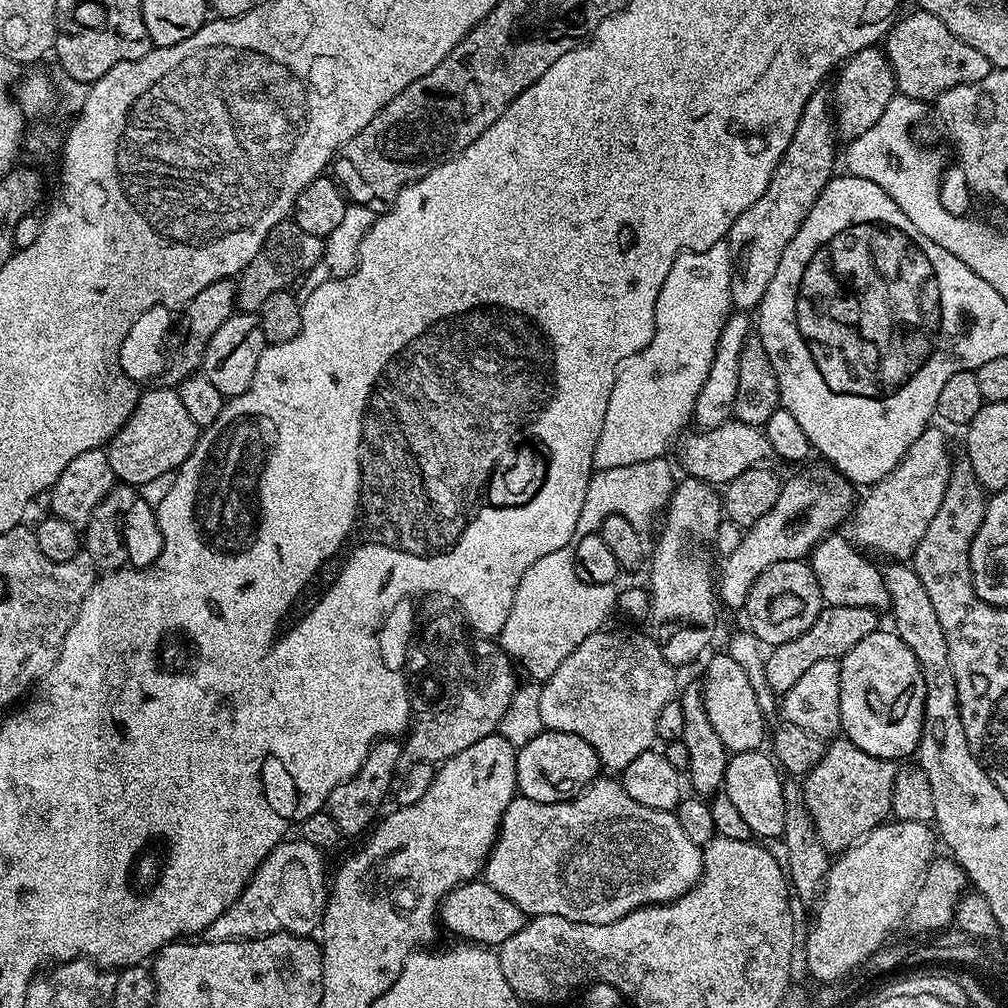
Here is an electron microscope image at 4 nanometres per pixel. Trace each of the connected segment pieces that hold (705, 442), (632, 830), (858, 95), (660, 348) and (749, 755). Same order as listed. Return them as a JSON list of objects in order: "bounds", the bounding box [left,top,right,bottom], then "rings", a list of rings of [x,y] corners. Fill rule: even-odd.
[{"bounds":[679,418,774,486],"rings":[[[729,418],[724,424],[703,430],[688,430],[679,437],[680,464],[687,475],[694,480],[701,480],[713,486],[726,486],[738,474],[751,468],[759,468],[774,456],[772,443],[760,428],[746,422]]]},{"bounds":[482,778,704,924],"rings":[[[597,778],[582,792],[577,792],[570,800],[559,800],[553,804],[534,802],[530,798],[517,795],[515,800],[506,806],[504,817],[500,823],[500,835],[497,836],[492,846],[492,853],[484,861],[482,878],[498,894],[510,898],[514,906],[524,911],[525,917],[534,916],[561,916],[570,922],[582,922],[583,924],[609,924],[626,914],[630,914],[639,908],[647,908],[649,904],[669,904],[682,894],[691,890],[700,881],[700,875],[704,869],[704,854],[701,845],[690,842],[690,837],[678,826],[678,818],[675,812],[663,812],[662,810],[650,810],[650,806],[642,806],[642,802],[634,802],[630,794],[626,794],[623,783],[619,779],[604,780]]]},{"bounds":[830,46,897,142],"rings":[[[880,46],[858,50],[849,60],[845,60],[835,73],[836,89],[831,89],[830,99],[834,105],[834,131],[841,141],[851,142],[858,139],[878,118],[882,110],[890,106],[892,97],[897,95],[896,79],[892,73],[892,64]]]},{"bounds":[593,242,733,470],"rings":[[[721,242],[701,252],[676,257],[658,294],[656,329],[650,342],[638,354],[625,360],[616,374],[614,390],[610,390],[610,402],[606,405],[606,418],[602,418],[602,434],[598,438],[598,446],[594,446],[593,469],[608,470],[663,457],[668,452],[667,448],[671,444],[673,447],[677,437],[689,427],[696,411],[696,399],[698,394],[702,394],[702,386],[706,386],[706,378],[714,362],[722,326],[733,311],[731,281],[732,255],[728,252],[727,243]]]},{"bounds":[722,750,786,841],"rings":[[[757,750],[731,753],[726,766],[722,792],[723,795],[730,798],[730,802],[734,802],[734,806],[742,814],[746,826],[750,826],[753,837],[768,841],[774,839],[775,836],[776,839],[783,837],[784,834],[786,802],[783,798],[783,788],[786,780],[776,760],[767,751],[765,752]],[[760,836],[765,836],[765,838]]]}]

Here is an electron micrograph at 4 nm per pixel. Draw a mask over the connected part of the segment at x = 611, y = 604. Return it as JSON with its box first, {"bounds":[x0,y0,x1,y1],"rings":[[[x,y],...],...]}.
{"bounds":[498,544,618,682],"rings":[[[571,544],[562,546],[562,550],[554,550],[554,554],[546,554],[542,558],[538,558],[538,562],[534,562],[534,566],[530,566],[530,570],[526,570],[526,574],[522,574],[522,582],[518,582],[518,590],[514,594],[514,606],[510,606],[510,618],[506,618],[506,626],[502,626],[500,635],[498,637],[498,643],[501,648],[504,649],[504,653],[511,656],[513,661],[521,669],[524,668],[533,676],[537,682],[543,682],[548,680],[554,674],[554,670],[558,670],[558,666],[562,662],[566,662],[566,658],[570,658],[570,654],[574,654],[574,650],[582,642],[586,642],[586,638],[590,638],[590,634],[601,631],[605,627],[604,624],[608,620],[608,615],[613,611],[614,613],[618,608],[618,588],[615,583],[610,584],[587,584],[582,582],[574,574],[574,562],[576,560],[576,549]]]}

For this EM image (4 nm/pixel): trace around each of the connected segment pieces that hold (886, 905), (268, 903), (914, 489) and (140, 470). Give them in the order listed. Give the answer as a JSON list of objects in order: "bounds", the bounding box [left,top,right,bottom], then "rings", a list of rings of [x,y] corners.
[{"bounds":[802,819,938,985],"rings":[[[893,819],[891,822],[881,824],[880,827],[874,829],[873,832],[868,833],[860,843],[853,844],[847,852],[839,853],[839,855],[831,861],[828,875],[824,880],[823,891],[820,893],[819,901],[814,908],[816,917],[812,920],[812,929],[809,930],[808,937],[806,937],[805,940],[803,937],[802,940],[804,960],[808,963],[809,974],[812,975],[814,979],[818,980],[816,982],[823,985],[843,979],[844,976],[850,974],[858,965],[866,962],[876,950],[889,943],[890,937],[888,937],[888,935],[890,935],[899,924],[901,927],[902,921],[906,916],[906,909],[910,903],[910,897],[915,893],[918,885],[921,883],[924,873],[928,871],[929,864],[931,864],[934,859],[934,853],[932,853],[932,851],[935,850],[936,844],[938,848],[937,837],[934,835],[933,829],[929,827],[929,825],[923,824],[922,822],[906,822],[905,820]]]},{"bounds":[206,838,329,940],"rings":[[[285,838],[270,850],[270,854],[258,866],[258,870],[250,878],[250,882],[242,890],[242,894],[228,907],[218,914],[206,933],[209,940],[253,940],[259,936],[269,936],[275,932],[292,932],[296,936],[311,937],[319,929],[324,919],[324,905],[328,902],[329,881],[324,881],[325,853],[319,848],[310,846],[310,842],[299,838]]]},{"bounds":[851,426,954,562],"rings":[[[929,426],[924,429],[922,434],[918,434],[918,438],[914,438],[910,450],[906,450],[906,454],[898,462],[898,466],[894,466],[894,470],[890,470],[890,474],[886,474],[886,478],[871,485],[865,491],[868,493],[865,496],[863,493],[862,499],[855,505],[854,519],[851,521],[851,524],[853,523],[853,534],[851,533],[851,535],[865,553],[877,552],[880,556],[888,556],[884,558],[892,562],[908,562],[918,550],[918,542],[922,542],[922,538],[926,538],[926,529],[930,526],[934,514],[938,512],[938,506],[942,504],[942,494],[946,494],[950,474],[954,471],[952,456],[948,453],[948,440],[944,437],[943,430],[945,431],[945,429],[936,427]]]},{"bounds":[106,386,201,486],"rings":[[[153,386],[149,392],[141,391],[140,400],[134,406],[130,418],[113,434],[106,445],[110,470],[116,475],[119,483],[133,486],[151,482],[152,479],[167,472],[175,473],[176,469],[182,466],[182,462],[186,462],[186,458],[190,458],[201,431],[194,422],[194,418],[190,418],[190,414],[186,414],[186,406],[182,406],[182,398],[176,388]]]}]

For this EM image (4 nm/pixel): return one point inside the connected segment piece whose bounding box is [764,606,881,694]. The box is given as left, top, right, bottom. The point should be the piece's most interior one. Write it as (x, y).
(836, 631)

